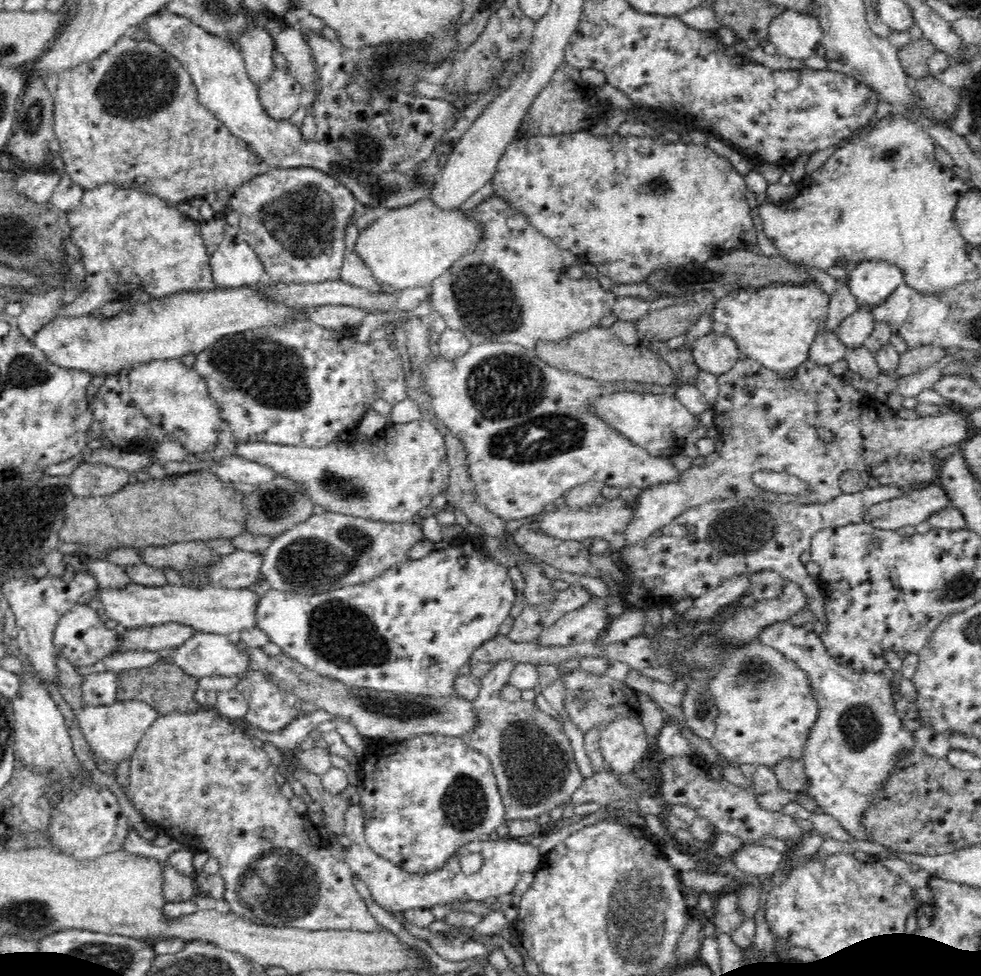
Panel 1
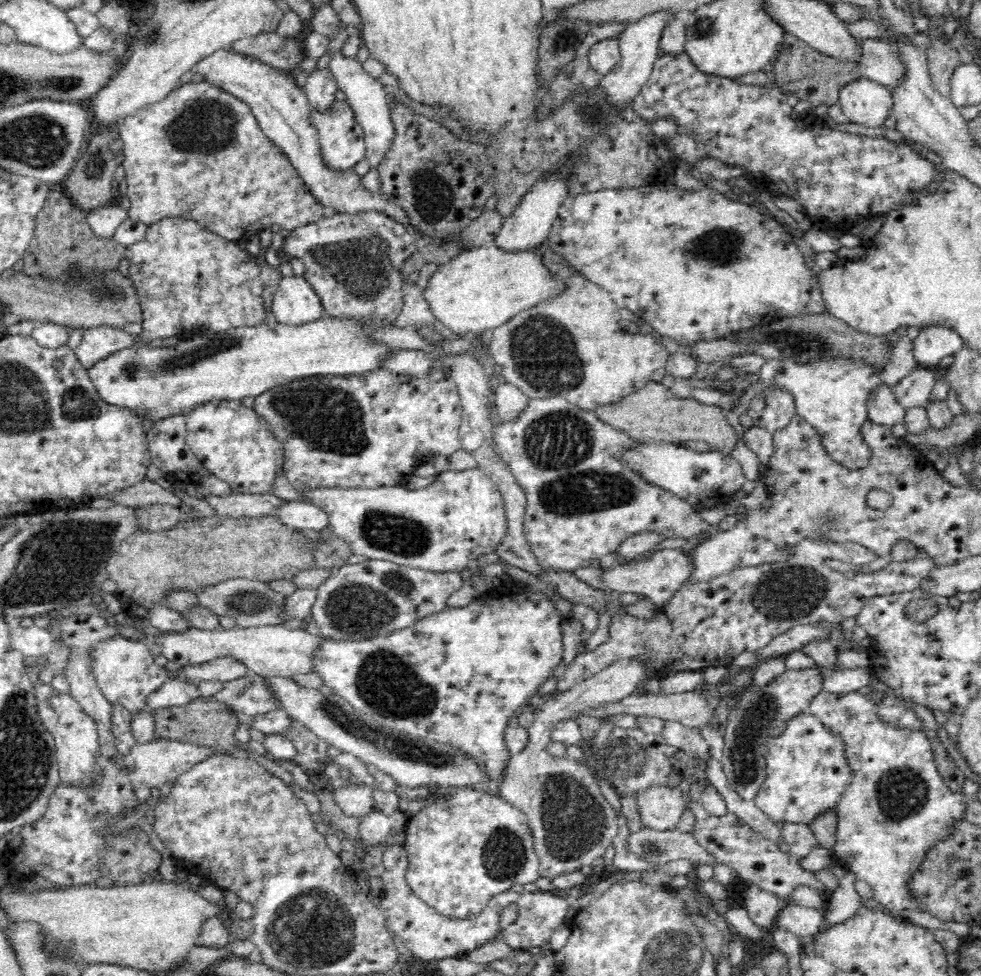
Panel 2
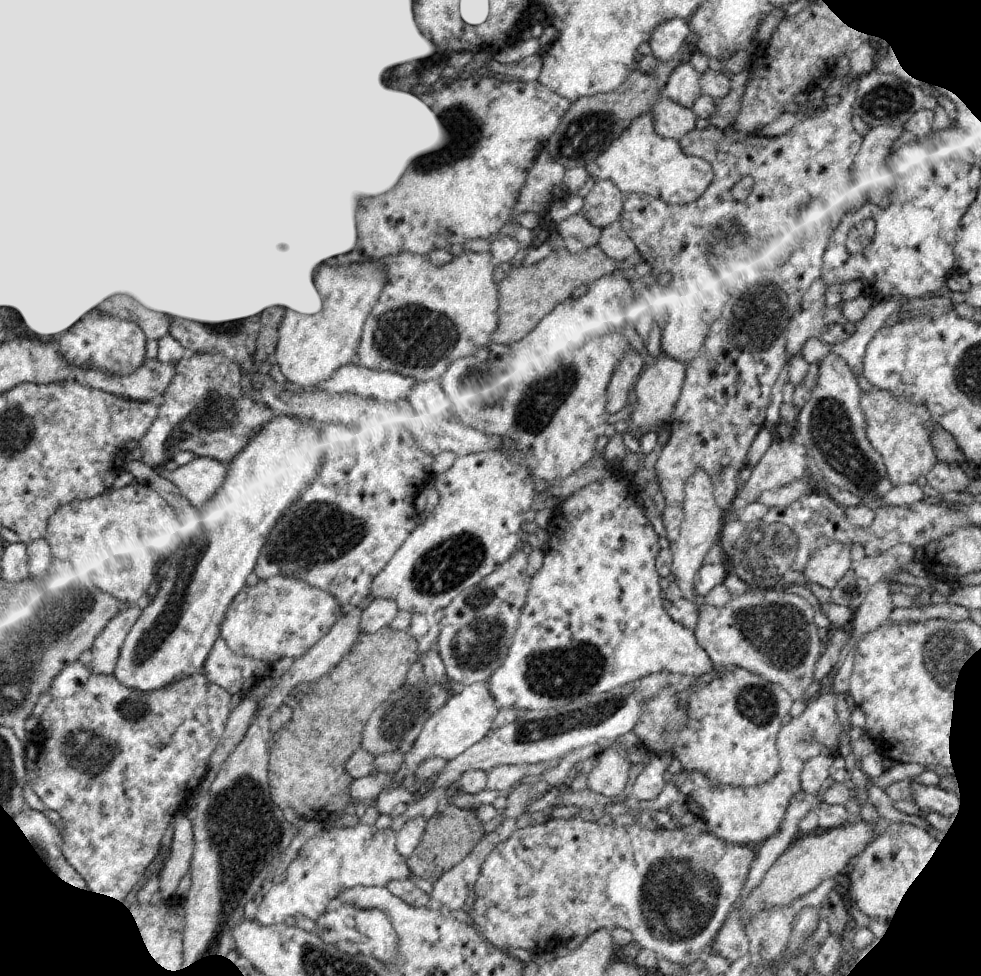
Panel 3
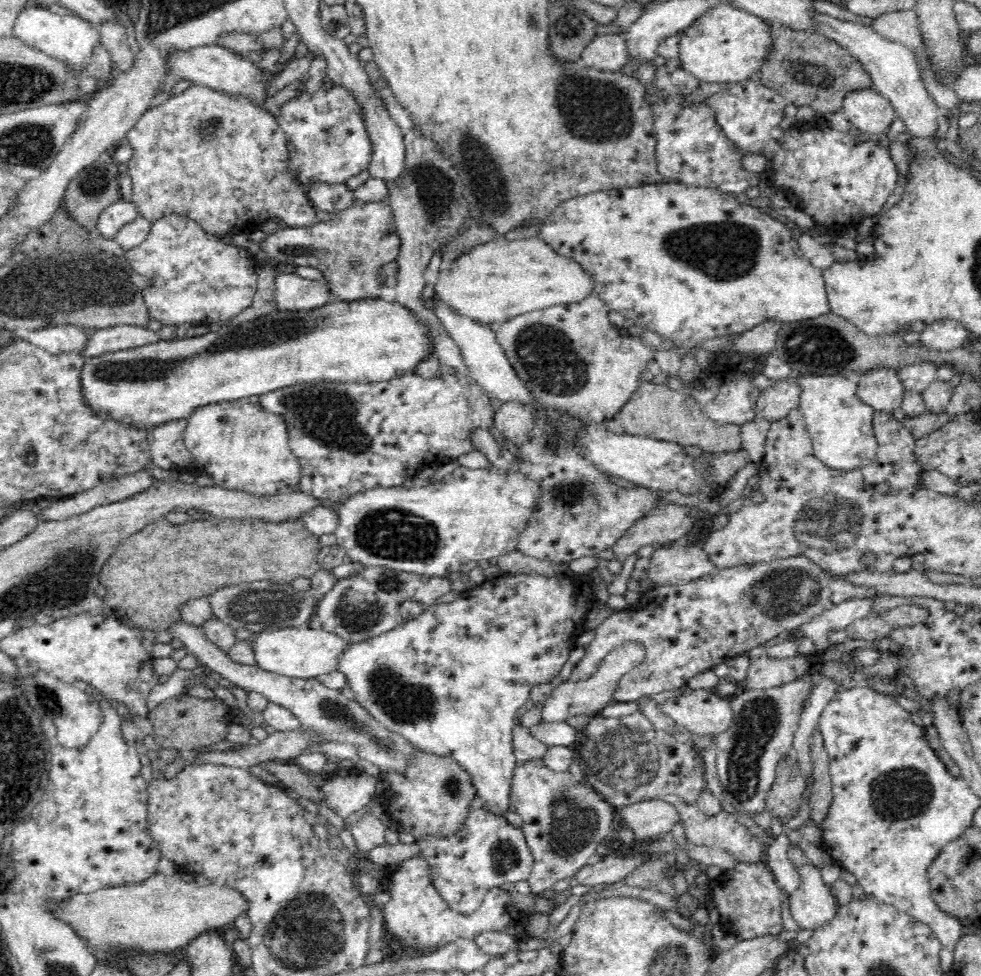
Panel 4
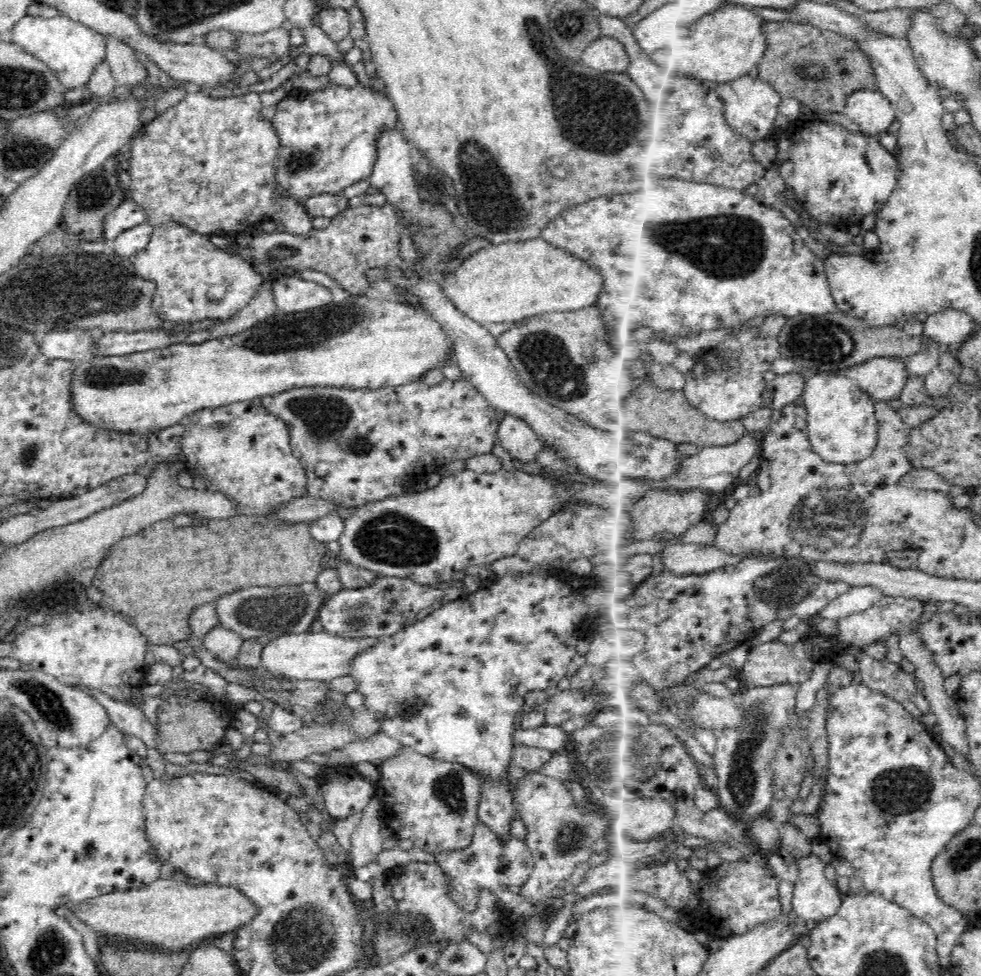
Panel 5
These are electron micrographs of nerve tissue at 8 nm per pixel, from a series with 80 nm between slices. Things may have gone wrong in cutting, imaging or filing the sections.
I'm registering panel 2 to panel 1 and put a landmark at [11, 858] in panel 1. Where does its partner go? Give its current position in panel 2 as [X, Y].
[48, 891]

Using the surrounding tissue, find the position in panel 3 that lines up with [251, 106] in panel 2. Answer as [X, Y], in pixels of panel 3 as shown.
[27, 382]

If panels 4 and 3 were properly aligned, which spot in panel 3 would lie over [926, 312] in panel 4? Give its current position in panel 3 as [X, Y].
[639, 29]

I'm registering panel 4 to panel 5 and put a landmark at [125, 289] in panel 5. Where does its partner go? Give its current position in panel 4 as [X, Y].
[125, 284]

